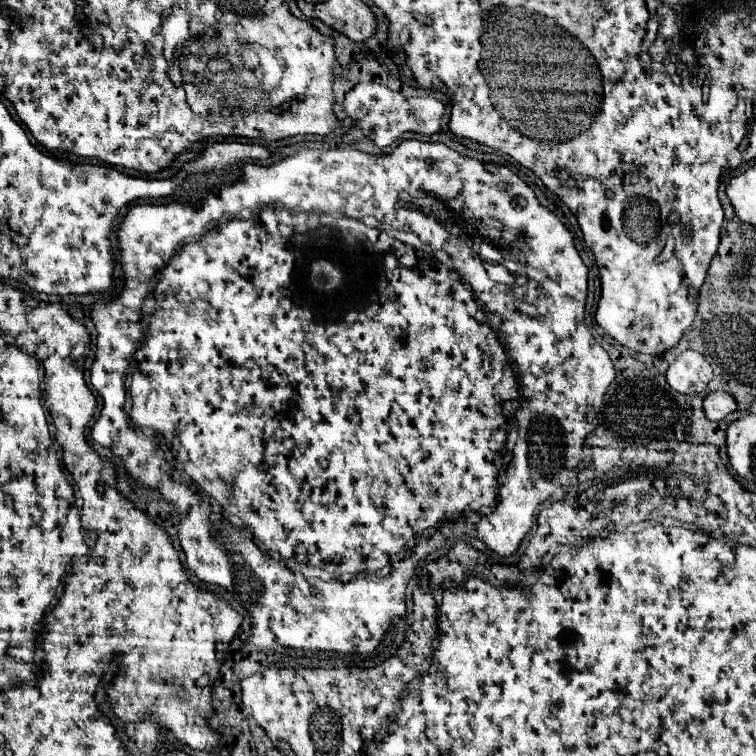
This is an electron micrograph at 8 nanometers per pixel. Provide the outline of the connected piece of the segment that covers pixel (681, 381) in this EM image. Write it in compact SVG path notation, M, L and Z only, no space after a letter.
M693 349L683 351L667 369L667 383L677 393L703 393L711 379L713 369L709 361Z

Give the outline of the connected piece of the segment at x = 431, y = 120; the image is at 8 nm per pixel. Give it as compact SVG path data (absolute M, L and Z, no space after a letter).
M359 83L347 95L343 103L345 113L359 123L363 133L375 141L377 147L389 147L403 133L435 135L441 131L441 117L445 113L445 103L435 97L403 97L389 87L379 83Z

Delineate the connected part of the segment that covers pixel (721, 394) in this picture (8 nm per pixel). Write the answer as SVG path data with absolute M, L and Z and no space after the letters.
M715 391L715 393L709 393L705 397L703 409L705 409L707 419L721 421L721 419L725 419L729 413L733 413L737 409L737 403L725 391Z

